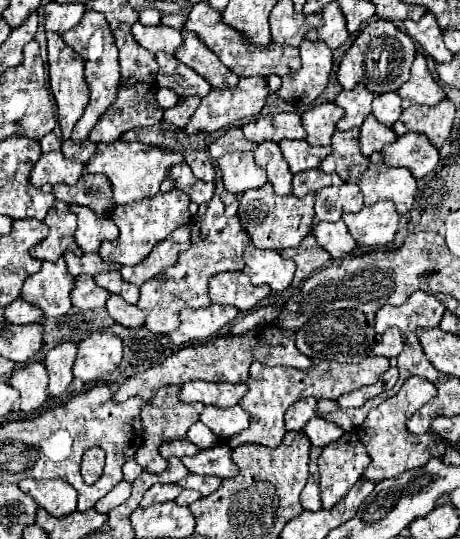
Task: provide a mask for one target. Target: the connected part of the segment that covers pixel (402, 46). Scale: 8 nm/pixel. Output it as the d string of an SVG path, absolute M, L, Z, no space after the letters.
M370 20L344 54L336 72L338 82L342 84L342 88L352 88L362 82L372 94L396 92L408 80L414 54L416 52L412 38L398 30L390 20Z

